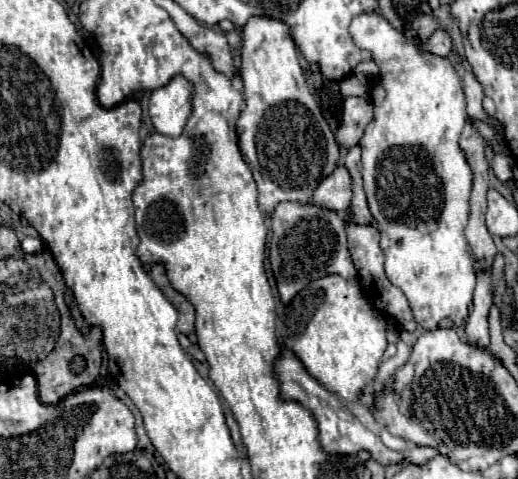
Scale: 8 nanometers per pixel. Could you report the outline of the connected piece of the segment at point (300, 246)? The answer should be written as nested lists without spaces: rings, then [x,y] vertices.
[[[281,202],[271,216],[271,224],[273,238],[269,246],[269,262],[283,304],[287,304],[309,282],[329,274],[339,274],[345,280],[359,284],[357,268],[347,250],[345,220],[337,212],[323,210],[315,204],[299,206],[295,202]]]

